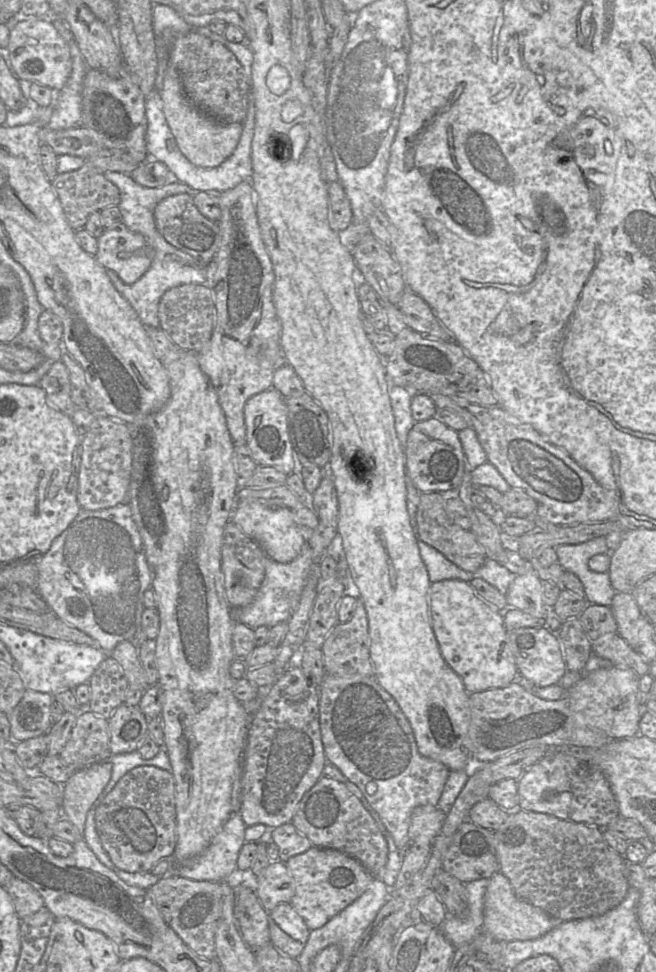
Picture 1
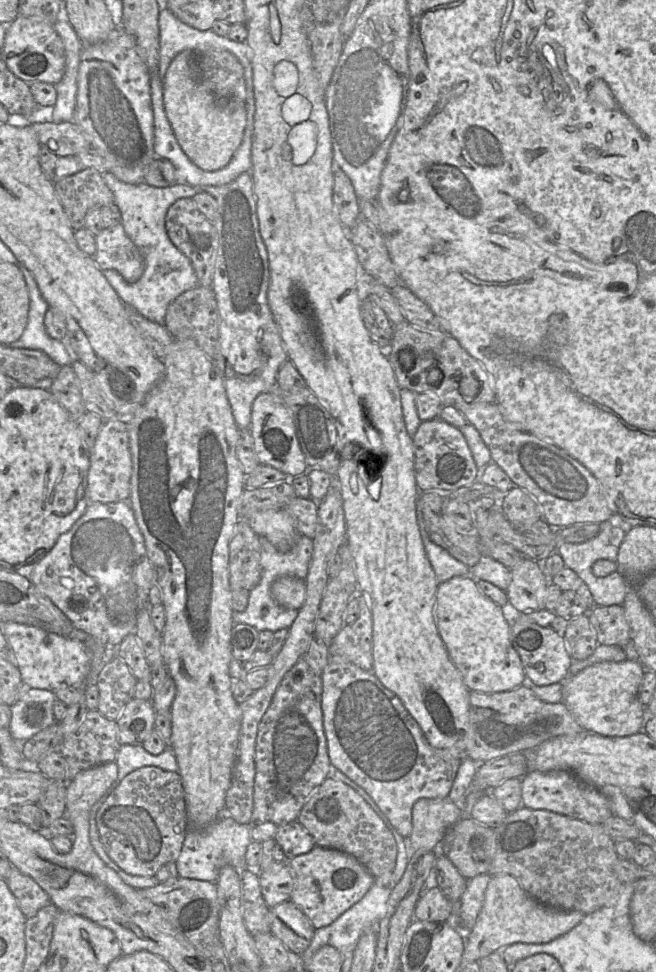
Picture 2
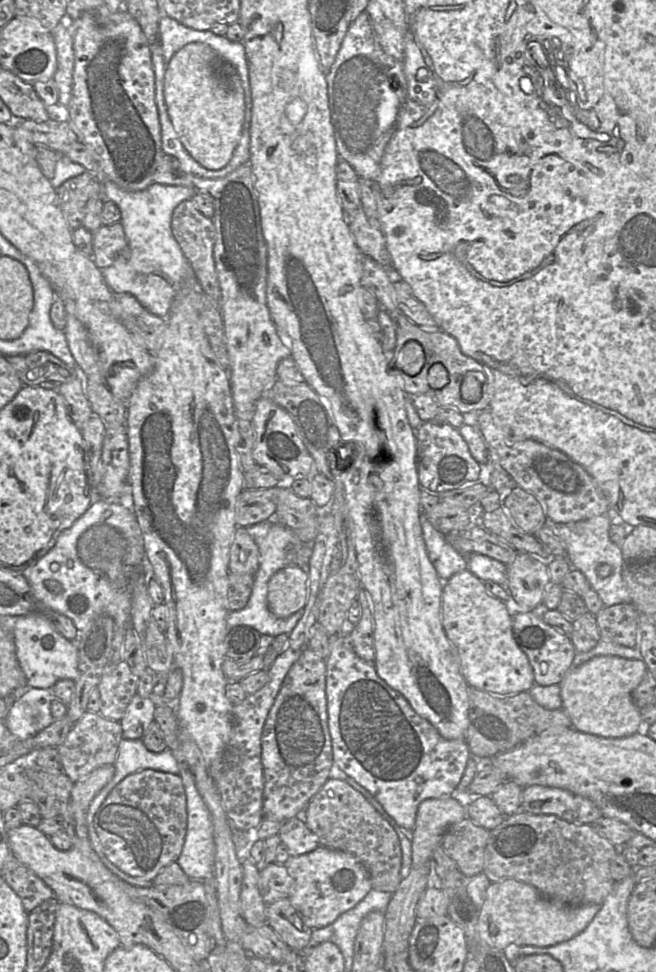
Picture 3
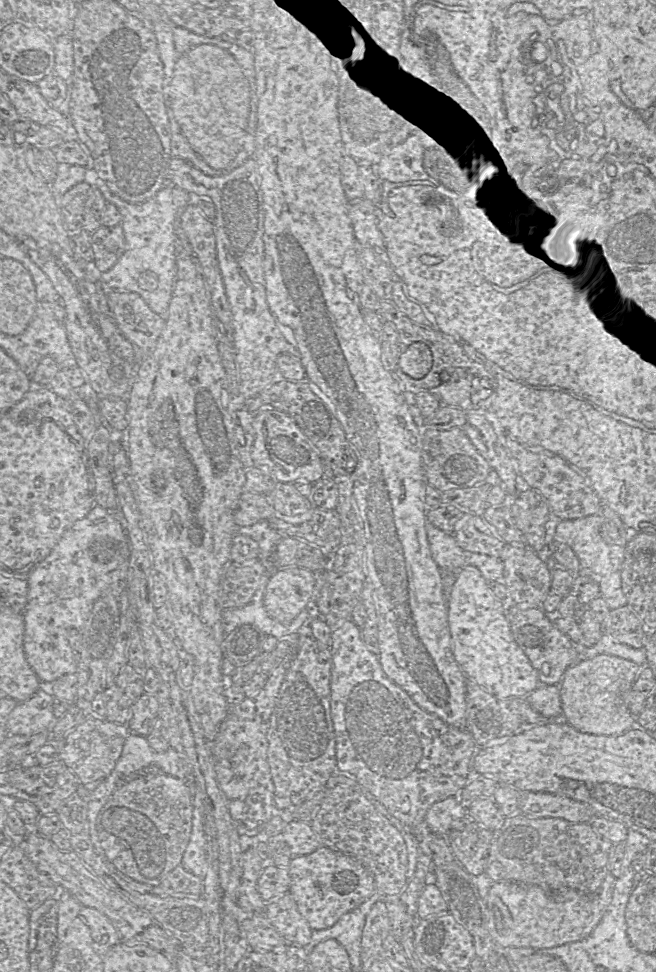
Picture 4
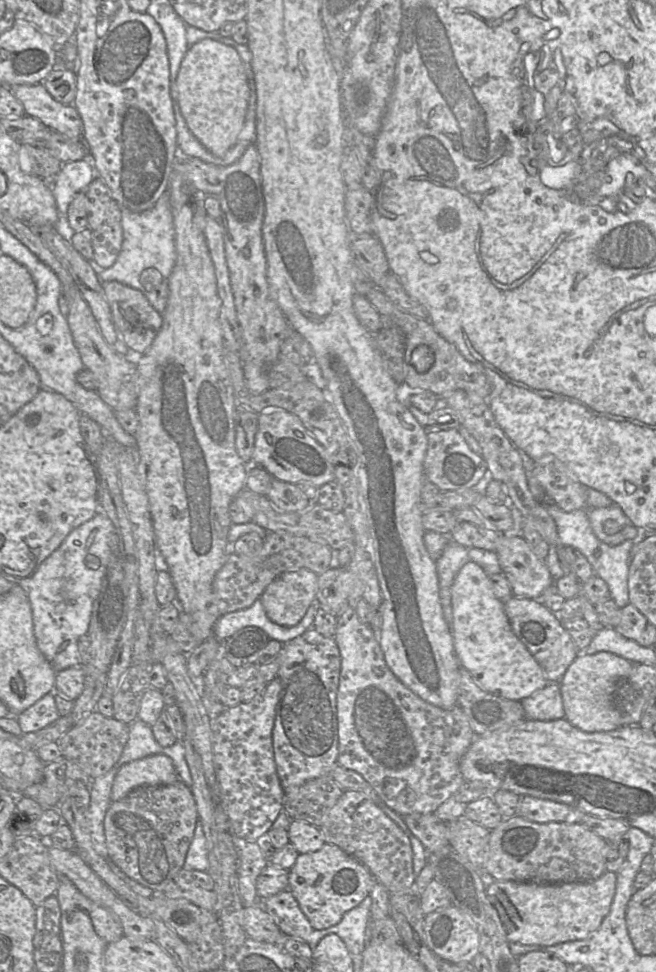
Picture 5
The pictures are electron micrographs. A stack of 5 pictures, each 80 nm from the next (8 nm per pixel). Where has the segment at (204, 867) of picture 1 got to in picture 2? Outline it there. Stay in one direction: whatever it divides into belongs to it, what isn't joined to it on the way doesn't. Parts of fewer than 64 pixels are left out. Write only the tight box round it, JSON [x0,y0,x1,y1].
[175,817,254,882]

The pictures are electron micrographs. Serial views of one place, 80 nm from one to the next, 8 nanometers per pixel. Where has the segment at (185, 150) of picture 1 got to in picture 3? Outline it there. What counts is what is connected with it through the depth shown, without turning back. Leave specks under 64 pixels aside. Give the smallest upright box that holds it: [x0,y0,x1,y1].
[164,43,245,170]

